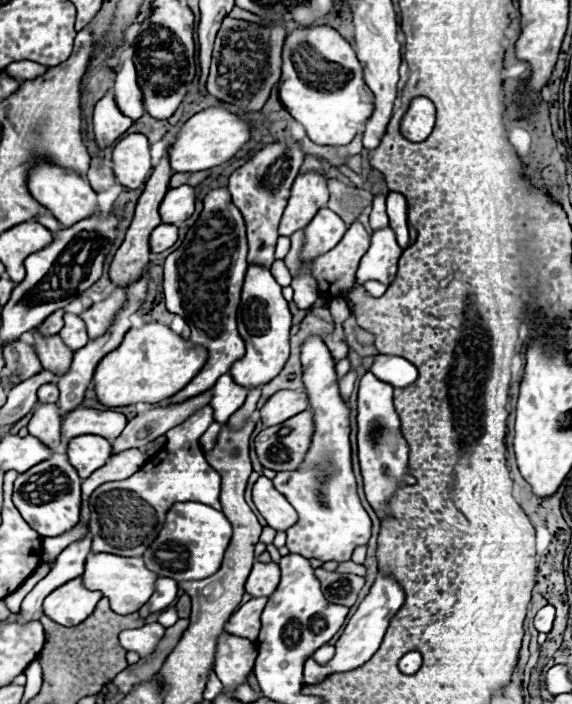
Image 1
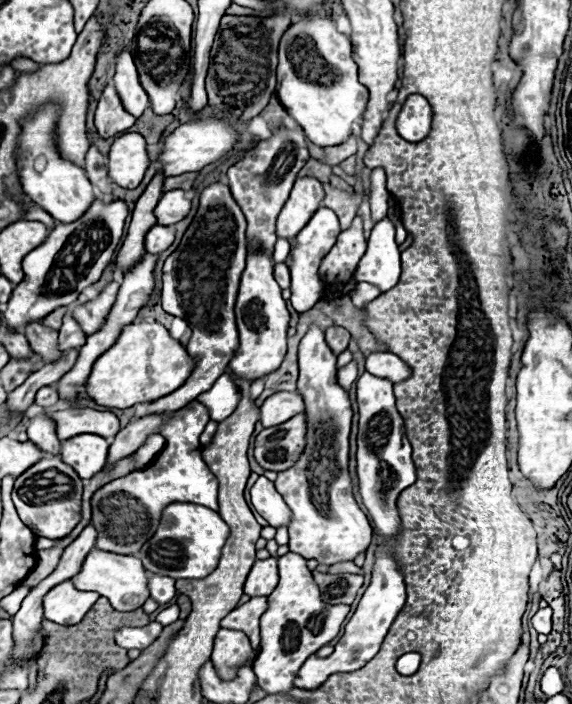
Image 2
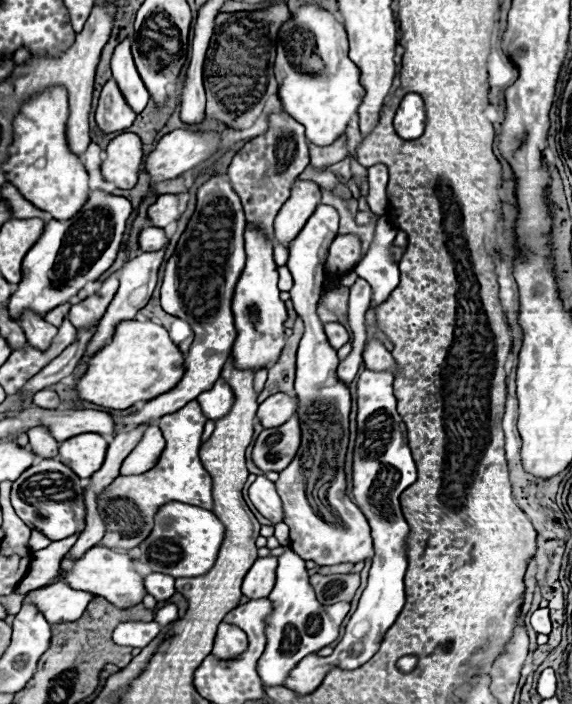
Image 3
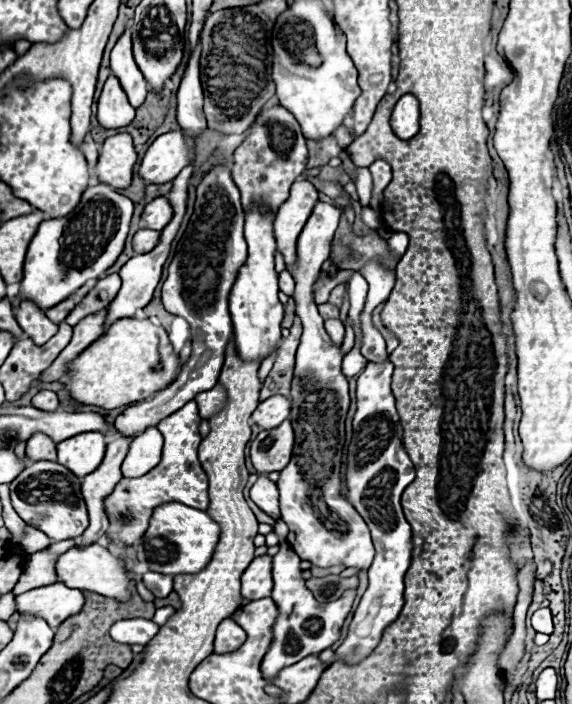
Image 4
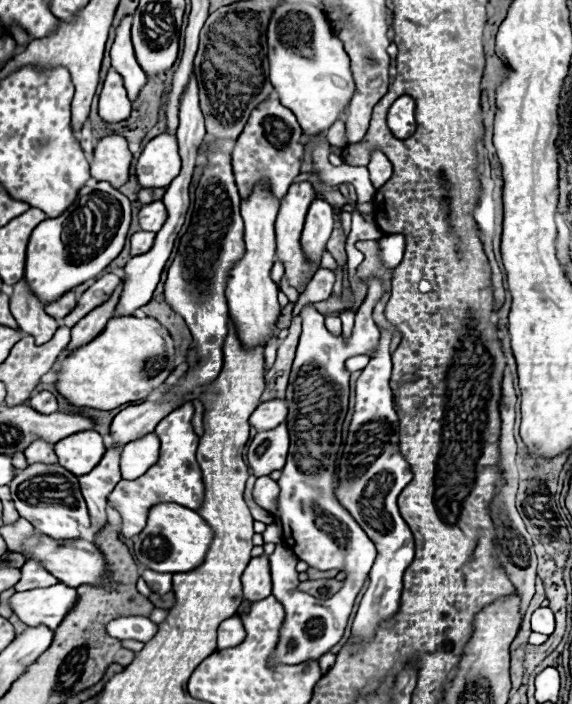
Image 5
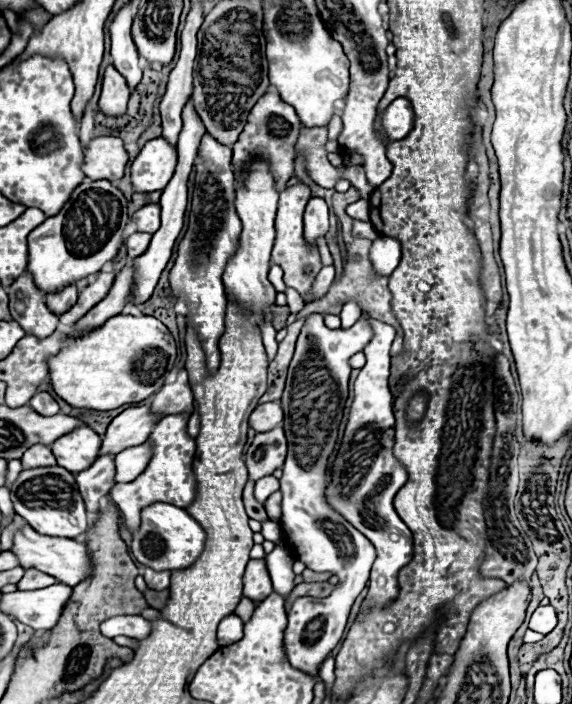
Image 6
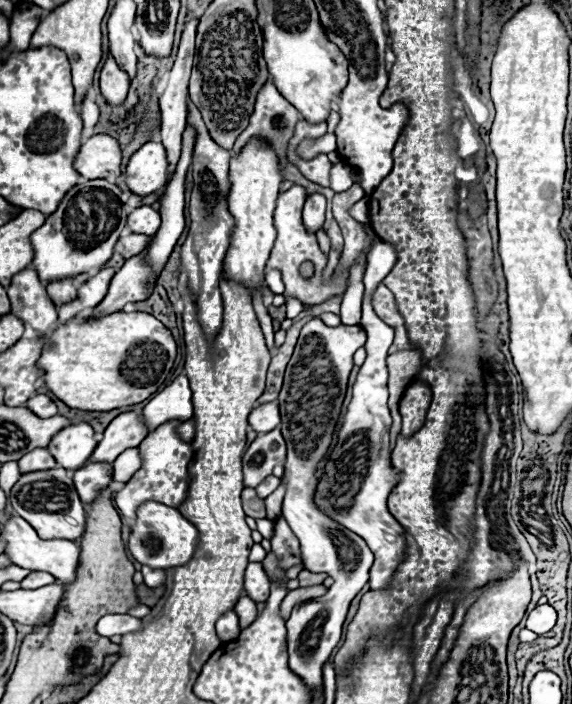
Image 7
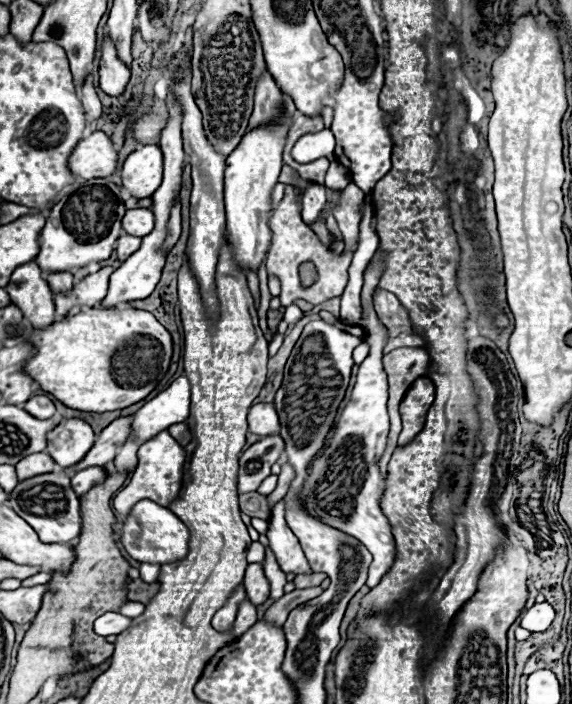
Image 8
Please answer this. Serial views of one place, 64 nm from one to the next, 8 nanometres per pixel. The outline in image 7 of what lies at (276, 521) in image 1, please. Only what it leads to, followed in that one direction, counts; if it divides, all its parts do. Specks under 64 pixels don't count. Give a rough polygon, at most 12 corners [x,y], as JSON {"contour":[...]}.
{"contour":[[268,476],[258,484],[256,494],[266,498],[280,484],[280,478]]}

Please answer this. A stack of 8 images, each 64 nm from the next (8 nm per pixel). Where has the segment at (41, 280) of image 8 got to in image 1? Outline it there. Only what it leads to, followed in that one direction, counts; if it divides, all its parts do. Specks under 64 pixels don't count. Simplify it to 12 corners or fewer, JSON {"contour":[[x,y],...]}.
{"contour":[[34,328],[34,346],[42,366],[62,376],[74,352],[58,334],[44,336]]}

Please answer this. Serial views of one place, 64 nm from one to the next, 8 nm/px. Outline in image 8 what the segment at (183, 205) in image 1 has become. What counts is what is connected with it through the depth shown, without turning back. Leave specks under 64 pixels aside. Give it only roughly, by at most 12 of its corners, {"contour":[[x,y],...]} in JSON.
{"contour":[[150,208],[128,210],[122,228],[130,236],[146,236],[154,228]]}

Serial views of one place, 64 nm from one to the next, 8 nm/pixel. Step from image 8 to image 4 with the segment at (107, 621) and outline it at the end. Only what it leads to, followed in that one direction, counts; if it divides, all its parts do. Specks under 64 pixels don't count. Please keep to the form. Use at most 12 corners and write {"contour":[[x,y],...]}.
{"contour":[[146,618],[116,620],[110,636],[146,646],[160,626]]}

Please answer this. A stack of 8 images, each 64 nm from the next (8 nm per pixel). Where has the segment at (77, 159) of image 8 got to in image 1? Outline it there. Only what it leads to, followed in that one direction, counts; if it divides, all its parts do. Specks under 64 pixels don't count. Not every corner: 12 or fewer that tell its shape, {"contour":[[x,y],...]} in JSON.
{"contour":[[128,134],[112,148],[118,184],[140,188],[152,168],[144,134]]}

